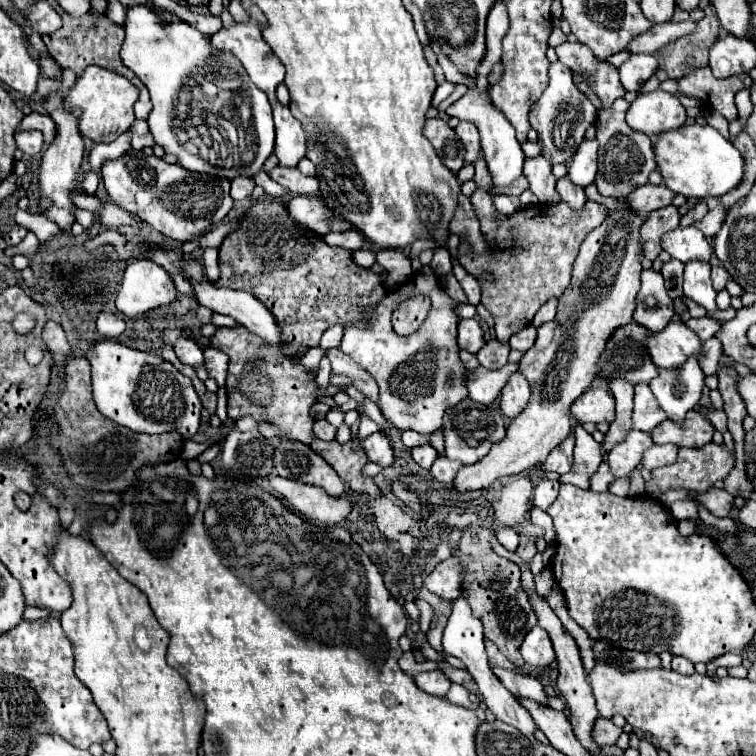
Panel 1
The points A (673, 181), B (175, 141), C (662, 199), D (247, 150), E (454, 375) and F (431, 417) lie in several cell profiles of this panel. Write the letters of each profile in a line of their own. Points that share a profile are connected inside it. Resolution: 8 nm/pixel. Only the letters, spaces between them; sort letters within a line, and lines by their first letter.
A
B D
C
E F

